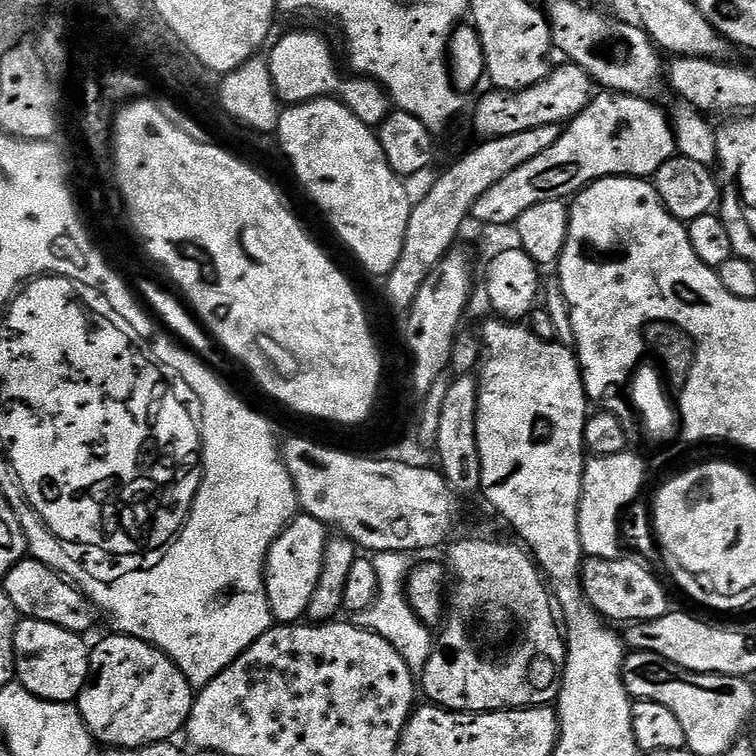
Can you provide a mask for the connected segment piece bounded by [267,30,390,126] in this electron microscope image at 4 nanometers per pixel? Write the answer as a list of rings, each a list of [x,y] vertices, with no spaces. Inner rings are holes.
[[[308,30],[290,32],[276,45],[273,43],[272,56],[267,57],[276,83],[276,94],[288,106],[302,104],[308,100],[339,97],[341,103],[369,126],[379,126],[390,113],[390,97],[375,80],[351,78],[344,80],[327,42],[318,34]]]

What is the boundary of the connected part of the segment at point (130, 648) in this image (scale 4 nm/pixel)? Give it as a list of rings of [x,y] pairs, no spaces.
[[[111,635],[97,648],[91,649],[88,683],[78,697],[80,717],[84,719],[93,740],[108,748],[144,748],[148,744],[171,741],[179,732],[181,735],[192,713],[194,685],[162,650],[133,636]]]

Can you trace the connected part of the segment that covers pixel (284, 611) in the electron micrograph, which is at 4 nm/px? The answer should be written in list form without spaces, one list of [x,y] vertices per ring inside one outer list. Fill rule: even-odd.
[[[300,514],[273,542],[264,566],[264,585],[272,619],[277,625],[294,624],[305,619],[310,598],[314,598],[314,586],[318,586],[318,578],[322,574],[324,546],[329,539],[329,529],[321,521]]]

